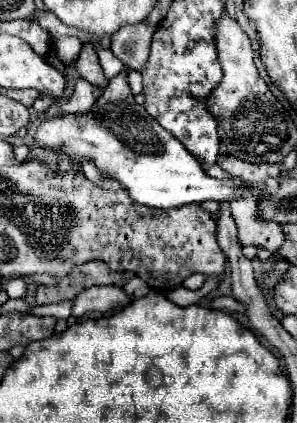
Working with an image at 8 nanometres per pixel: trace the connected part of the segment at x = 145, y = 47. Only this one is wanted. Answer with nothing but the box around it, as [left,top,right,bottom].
[112,21,154,71]

